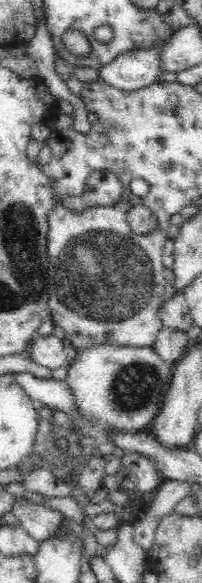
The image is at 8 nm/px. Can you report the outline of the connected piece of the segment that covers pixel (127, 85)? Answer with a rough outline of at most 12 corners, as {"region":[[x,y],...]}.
{"region":[[160,50],[116,55],[100,77],[122,91],[138,91],[161,73]]}

